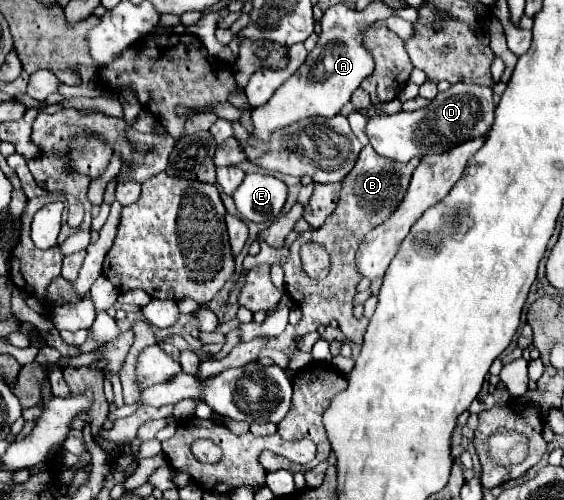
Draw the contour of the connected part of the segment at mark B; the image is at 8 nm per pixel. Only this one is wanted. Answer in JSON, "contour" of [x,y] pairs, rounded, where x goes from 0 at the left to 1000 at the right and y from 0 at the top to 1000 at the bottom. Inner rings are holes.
{"contour":[[[652,288],[642,296],[638,316],[624,344],[610,356],[606,364],[606,384],[603,384],[603,404],[592,420],[592,428],[564,456],[564,460],[543,460],[532,468],[525,484],[518,484],[514,500],[514,520],[504,532],[507,544],[507,584],[521,600],[521,608],[535,620],[535,640],[525,652],[525,672],[539,672],[546,664],[564,660],[567,652],[578,652],[585,640],[599,640],[613,680],[621,688],[642,688],[645,664],[652,656],[652,636],[628,636],[624,632],[624,596],[631,588],[631,568],[638,560],[638,548],[628,528],[628,508],[649,472],[652,460],[660,460],[667,448],[674,448],[681,436],[695,428],[695,420],[713,404],[720,376],[727,368],[727,352],[734,336],[741,332],[745,316],[730,316],[727,324],[713,328],[702,320],[688,320],[681,312],[670,312],[667,300]],[[543,484],[560,484],[578,496],[585,508],[585,548],[571,560],[550,556],[535,540],[532,524],[532,492]]]}

